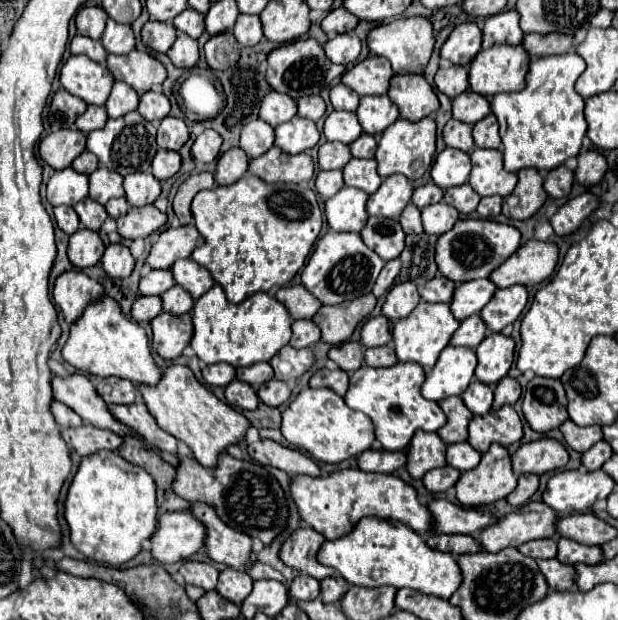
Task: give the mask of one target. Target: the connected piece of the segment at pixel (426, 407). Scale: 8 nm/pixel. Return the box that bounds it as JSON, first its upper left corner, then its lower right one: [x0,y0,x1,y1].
[344,363,446,451]

